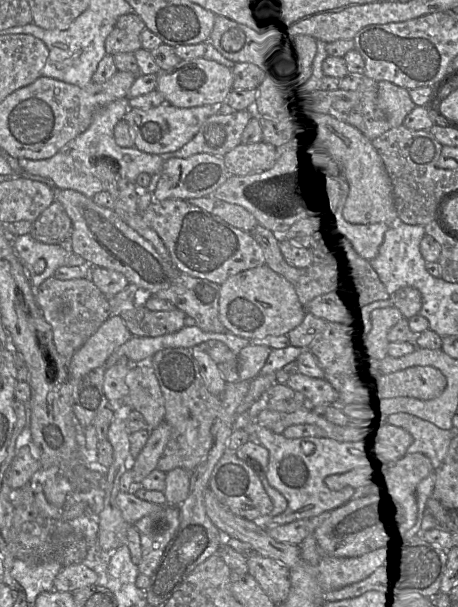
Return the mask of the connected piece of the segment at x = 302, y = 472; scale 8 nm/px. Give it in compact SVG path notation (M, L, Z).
M247 418L241 421L238 427L242 427L251 440L260 443L269 451L269 465L265 475L269 484L288 502L283 513L262 520L264 526L279 526L301 519L311 519L348 503L354 497L350 486L333 491L326 486L326 478L355 470L376 468L366 443L343 443L328 437L288 439L283 434L276 434L260 426L256 420Z

